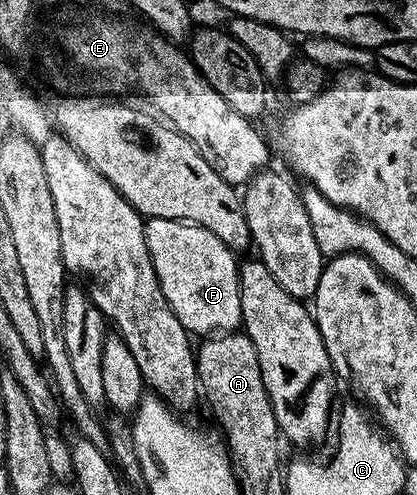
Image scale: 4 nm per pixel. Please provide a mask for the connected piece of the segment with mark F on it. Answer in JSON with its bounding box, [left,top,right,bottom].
[145,219,242,338]

